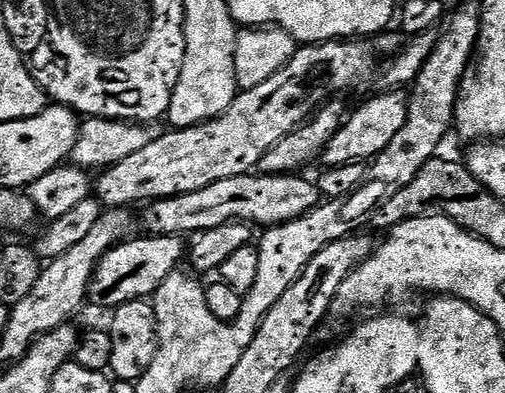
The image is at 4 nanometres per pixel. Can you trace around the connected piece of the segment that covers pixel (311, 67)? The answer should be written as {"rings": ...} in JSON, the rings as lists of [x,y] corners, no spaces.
{"rings":[[[389,30],[376,35],[372,40],[370,39],[340,39],[336,42],[322,42],[305,44],[298,47],[295,56],[288,62],[275,76],[271,76],[269,80],[264,84],[259,84],[259,87],[240,91],[237,98],[230,104],[227,112],[221,114],[220,117],[214,118],[213,120],[205,123],[201,123],[197,126],[189,126],[187,129],[178,130],[176,128],[164,131],[156,140],[152,141],[151,144],[147,144],[146,148],[142,151],[135,152],[134,155],[129,156],[126,160],[120,161],[119,164],[109,167],[104,171],[98,178],[100,178],[98,184],[95,184],[95,196],[104,207],[108,209],[124,209],[135,206],[135,203],[141,202],[145,204],[150,201],[157,201],[160,198],[173,198],[175,195],[186,195],[187,192],[199,191],[200,188],[205,188],[208,184],[213,184],[217,180],[230,179],[231,176],[241,176],[248,173],[252,173],[262,156],[268,152],[271,147],[279,142],[283,136],[287,136],[293,130],[297,130],[302,123],[308,121],[308,118],[320,107],[325,101],[328,101],[331,97],[339,96],[341,92],[351,90],[363,82],[367,81],[372,72],[373,66],[377,60],[377,55],[386,56],[386,58],[392,57],[397,54],[403,46],[403,38],[400,33]]]}

